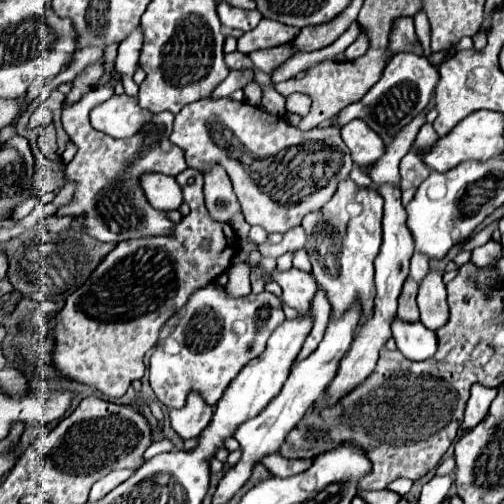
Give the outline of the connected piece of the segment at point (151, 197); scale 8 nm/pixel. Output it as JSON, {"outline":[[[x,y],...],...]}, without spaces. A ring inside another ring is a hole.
{"outline":[[[146,174],[142,178],[142,190],[148,198],[148,202],[164,212],[178,210],[184,202],[182,198],[182,188],[172,176],[164,174]]]}

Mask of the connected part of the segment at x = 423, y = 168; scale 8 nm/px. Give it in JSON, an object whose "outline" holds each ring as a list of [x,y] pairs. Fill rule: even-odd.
{"outline":[[[410,150],[410,152],[402,158],[402,162],[400,162],[400,178],[402,178],[400,188],[402,188],[402,204],[404,204],[404,206],[414,198],[418,186],[420,186],[428,176],[430,176],[430,168],[422,162],[422,158],[420,158],[414,150]]]}

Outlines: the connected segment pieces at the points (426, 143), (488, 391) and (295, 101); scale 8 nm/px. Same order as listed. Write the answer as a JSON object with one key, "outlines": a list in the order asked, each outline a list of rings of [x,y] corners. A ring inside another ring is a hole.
{"outlines":[[[[426,122],[424,126],[420,128],[420,132],[418,132],[416,140],[414,140],[414,150],[416,150],[416,152],[422,152],[422,150],[430,148],[436,140],[438,140],[438,134],[434,132],[433,125],[430,122]]],[[[472,386],[472,394],[466,406],[466,414],[464,414],[464,422],[462,422],[462,430],[472,430],[472,426],[476,426],[486,414],[488,408],[492,404],[492,400],[496,398],[496,390],[494,388],[484,388],[484,386]]],[[[293,93],[292,96],[286,98],[286,112],[298,114],[298,116],[306,116],[311,108],[311,99],[302,93]]]]}

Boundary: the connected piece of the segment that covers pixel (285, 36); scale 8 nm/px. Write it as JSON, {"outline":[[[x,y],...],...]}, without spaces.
{"outline":[[[262,18],[254,30],[250,30],[242,38],[238,38],[238,52],[250,54],[254,50],[282,46],[282,44],[292,42],[298,36],[298,32],[300,30],[294,26],[286,26],[286,24]]]}

